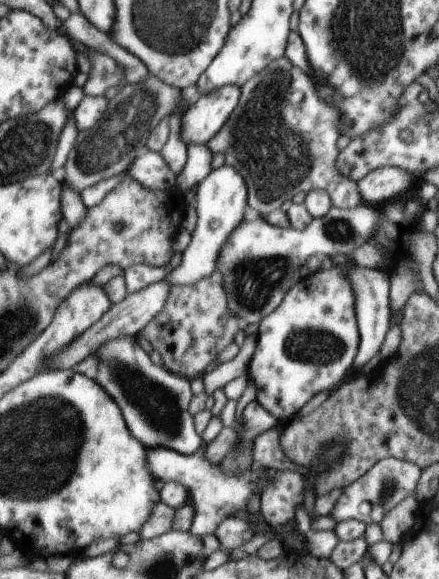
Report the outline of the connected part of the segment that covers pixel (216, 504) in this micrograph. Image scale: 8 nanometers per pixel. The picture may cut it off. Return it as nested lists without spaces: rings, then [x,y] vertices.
[[[206,444],[199,453],[188,456],[180,451],[168,448],[148,449],[148,462],[150,470],[157,480],[164,483],[177,482],[183,484],[192,494],[192,503],[196,507],[192,528],[188,530],[190,534],[195,534],[198,538],[204,538],[206,534],[212,534],[218,528],[220,522],[226,517],[232,517],[232,512],[245,510],[248,500],[252,494],[262,494],[274,477],[271,470],[257,470],[255,466],[252,470],[242,471],[242,474],[226,474],[222,468],[208,458],[205,451]]]

